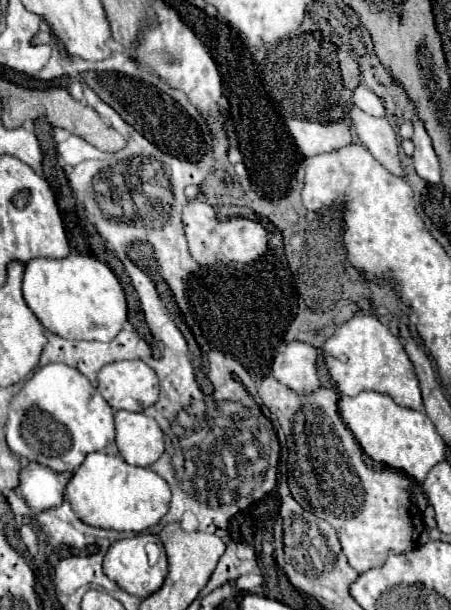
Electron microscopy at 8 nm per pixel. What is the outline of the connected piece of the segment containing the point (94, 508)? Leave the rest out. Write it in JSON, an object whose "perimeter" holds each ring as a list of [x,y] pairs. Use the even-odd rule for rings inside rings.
{"perimeter":[[[103,451],[87,455],[67,483],[65,495],[83,523],[127,533],[141,533],[157,525],[169,511],[171,503],[171,489],[167,481],[161,479],[151,467],[133,467],[125,463],[121,455],[107,455]]]}

